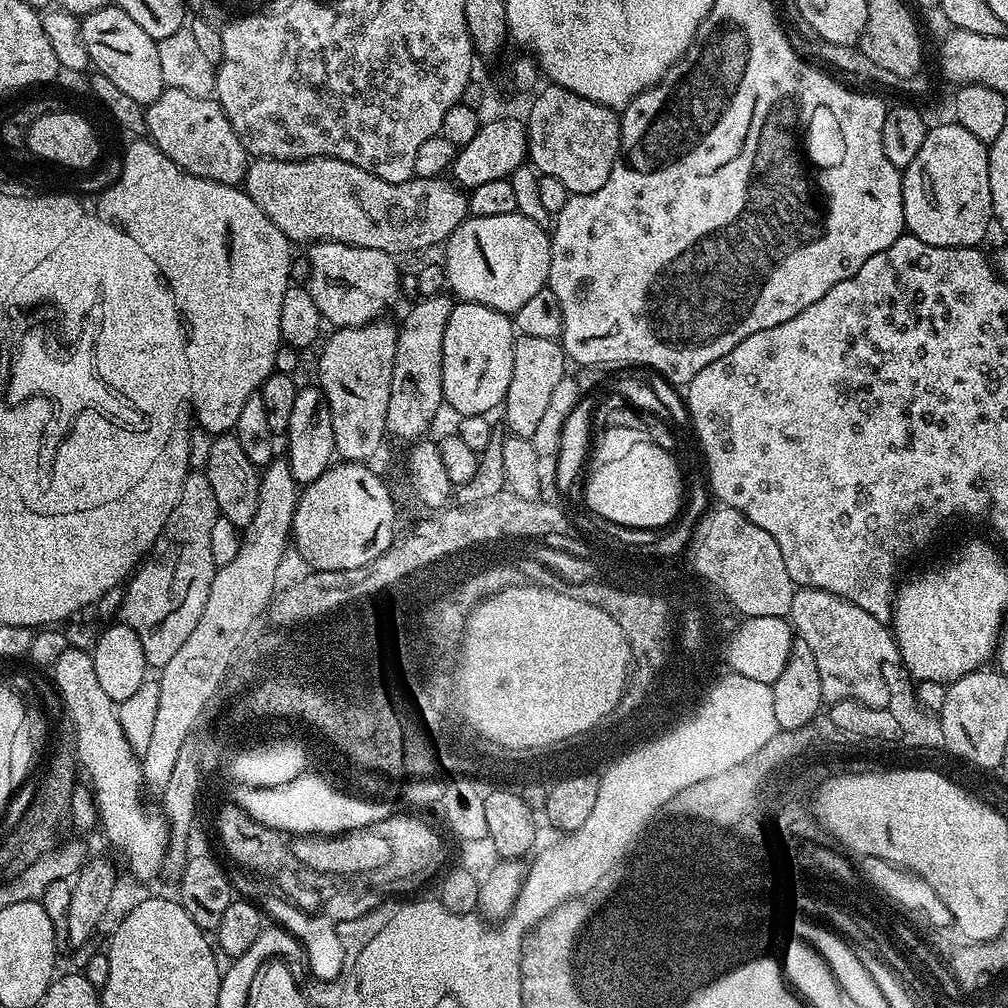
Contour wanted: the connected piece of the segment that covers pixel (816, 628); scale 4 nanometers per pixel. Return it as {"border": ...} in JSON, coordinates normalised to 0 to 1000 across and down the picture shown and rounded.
{"border":[[[791,582],[786,588],[786,606],[784,619],[789,630],[804,641],[804,649],[808,649],[808,657],[812,657],[812,673],[815,677],[815,688],[818,695],[850,694],[859,700],[881,702],[885,689],[889,687],[889,678],[895,671],[893,643],[889,639],[888,630],[881,619],[871,617],[867,609],[859,609],[855,601],[847,601],[834,591],[823,589],[814,583]]]}

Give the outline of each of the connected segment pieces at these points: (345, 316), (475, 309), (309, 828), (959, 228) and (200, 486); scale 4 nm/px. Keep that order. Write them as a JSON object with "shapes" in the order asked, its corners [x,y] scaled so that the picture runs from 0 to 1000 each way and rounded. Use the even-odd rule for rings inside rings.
{"shapes":[[[[314,238],[305,250],[306,262],[310,265],[306,291],[312,296],[318,314],[324,320],[326,317],[330,326],[350,325],[378,316],[381,309],[393,297],[398,297],[399,270],[393,267],[394,255],[390,251],[330,238]]],[[[465,298],[449,301],[446,319],[442,319],[442,331],[438,335],[438,387],[440,401],[448,404],[453,414],[478,413],[487,410],[487,405],[495,406],[499,402],[500,392],[506,383],[511,342],[510,321],[505,311]]],[[[303,766],[292,774],[267,784],[250,784],[241,802],[253,810],[256,816],[291,828],[342,828],[357,824],[371,815],[377,815],[393,806],[387,796],[359,794],[335,786],[319,771]]],[[[953,123],[922,126],[907,161],[895,171],[897,225],[928,246],[966,246],[975,243],[980,221],[985,221],[982,196],[981,144]]],[[[188,467],[181,478],[181,490],[177,490],[177,498],[173,506],[169,506],[169,514],[165,514],[163,528],[151,539],[151,545],[122,584],[118,614],[137,629],[141,649],[145,649],[145,657],[152,664],[165,661],[200,613],[215,567],[212,550],[208,550],[208,525],[218,511],[208,475],[201,467]]]]}

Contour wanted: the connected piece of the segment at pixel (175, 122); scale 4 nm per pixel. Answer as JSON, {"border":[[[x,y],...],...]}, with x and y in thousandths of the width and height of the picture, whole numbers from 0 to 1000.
{"border":[[[164,86],[163,92],[143,108],[144,128],[152,143],[181,169],[196,177],[215,179],[221,183],[241,184],[248,156],[240,145],[228,117],[213,97],[196,97],[185,89]]]}

